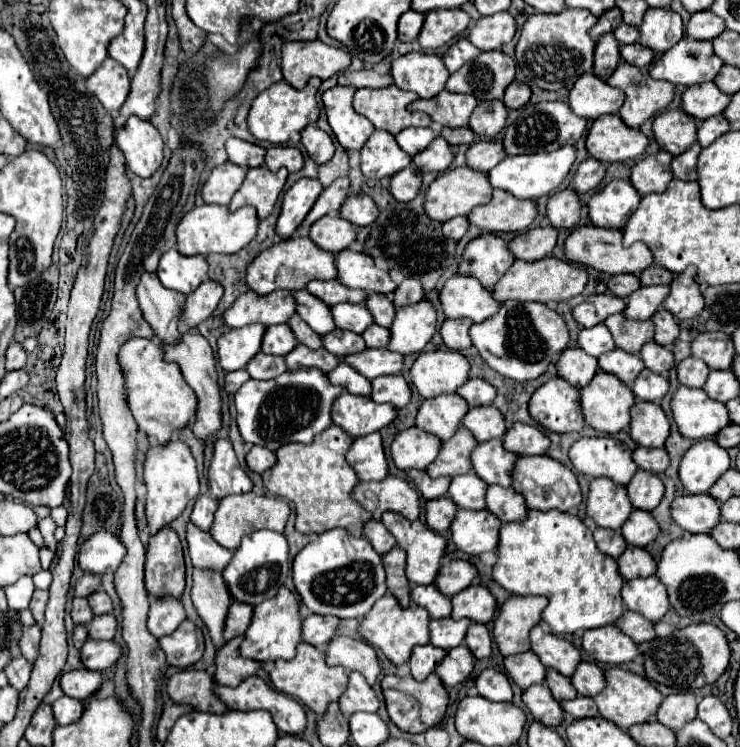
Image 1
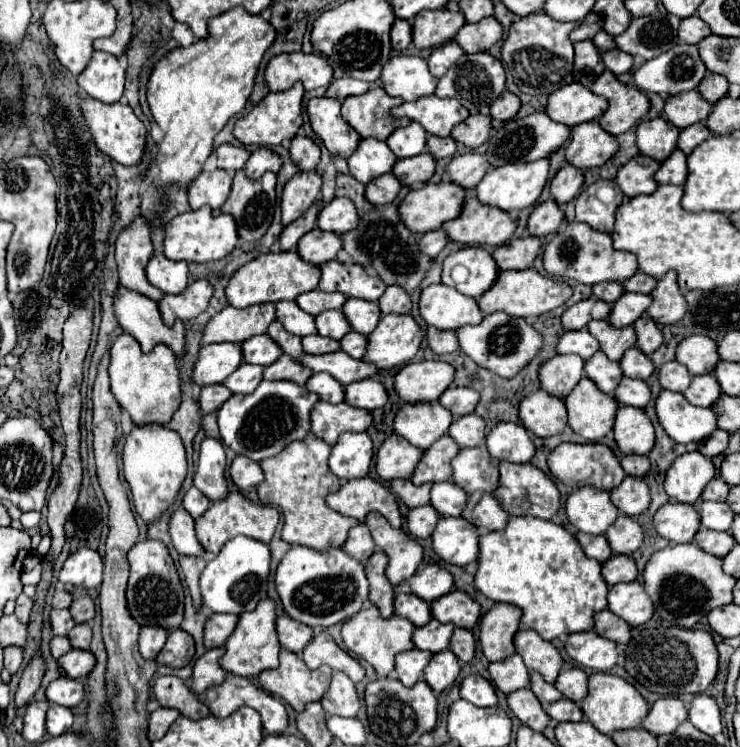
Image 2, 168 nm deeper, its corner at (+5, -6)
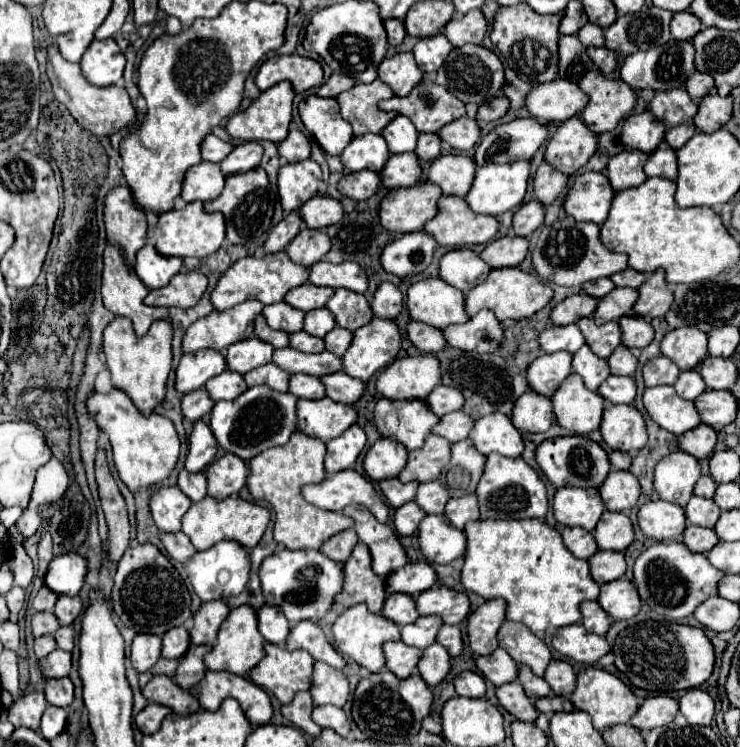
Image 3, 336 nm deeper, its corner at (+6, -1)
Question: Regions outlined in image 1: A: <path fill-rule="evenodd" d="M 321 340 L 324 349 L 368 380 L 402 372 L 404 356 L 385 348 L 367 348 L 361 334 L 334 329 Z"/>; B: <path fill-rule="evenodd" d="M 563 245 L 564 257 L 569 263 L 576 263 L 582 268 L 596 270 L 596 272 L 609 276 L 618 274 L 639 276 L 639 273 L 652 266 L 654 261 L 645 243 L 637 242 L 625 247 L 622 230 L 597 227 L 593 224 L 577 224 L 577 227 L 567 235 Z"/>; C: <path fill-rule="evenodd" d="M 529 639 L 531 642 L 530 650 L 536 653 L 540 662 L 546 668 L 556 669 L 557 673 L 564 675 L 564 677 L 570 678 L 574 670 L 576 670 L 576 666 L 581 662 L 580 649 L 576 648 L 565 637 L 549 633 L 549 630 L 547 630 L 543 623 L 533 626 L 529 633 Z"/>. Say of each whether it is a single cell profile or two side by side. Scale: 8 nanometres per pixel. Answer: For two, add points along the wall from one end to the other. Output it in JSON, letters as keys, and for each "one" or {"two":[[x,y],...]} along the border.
{"A":{"two":[[367,348],[353,353],[340,357]]},"B":"one","C":"one"}

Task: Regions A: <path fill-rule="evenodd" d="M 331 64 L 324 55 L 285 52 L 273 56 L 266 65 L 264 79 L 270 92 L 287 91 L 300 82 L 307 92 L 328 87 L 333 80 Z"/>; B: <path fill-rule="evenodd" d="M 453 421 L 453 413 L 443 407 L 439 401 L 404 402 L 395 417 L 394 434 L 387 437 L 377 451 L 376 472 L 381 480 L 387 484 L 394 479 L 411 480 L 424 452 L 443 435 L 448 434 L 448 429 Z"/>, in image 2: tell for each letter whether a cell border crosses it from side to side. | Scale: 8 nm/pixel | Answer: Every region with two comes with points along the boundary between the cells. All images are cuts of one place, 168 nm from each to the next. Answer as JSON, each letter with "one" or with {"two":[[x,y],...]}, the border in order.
{"A":"one","B":{"two":[[394,434],[396,433],[406,438],[423,452]]}}

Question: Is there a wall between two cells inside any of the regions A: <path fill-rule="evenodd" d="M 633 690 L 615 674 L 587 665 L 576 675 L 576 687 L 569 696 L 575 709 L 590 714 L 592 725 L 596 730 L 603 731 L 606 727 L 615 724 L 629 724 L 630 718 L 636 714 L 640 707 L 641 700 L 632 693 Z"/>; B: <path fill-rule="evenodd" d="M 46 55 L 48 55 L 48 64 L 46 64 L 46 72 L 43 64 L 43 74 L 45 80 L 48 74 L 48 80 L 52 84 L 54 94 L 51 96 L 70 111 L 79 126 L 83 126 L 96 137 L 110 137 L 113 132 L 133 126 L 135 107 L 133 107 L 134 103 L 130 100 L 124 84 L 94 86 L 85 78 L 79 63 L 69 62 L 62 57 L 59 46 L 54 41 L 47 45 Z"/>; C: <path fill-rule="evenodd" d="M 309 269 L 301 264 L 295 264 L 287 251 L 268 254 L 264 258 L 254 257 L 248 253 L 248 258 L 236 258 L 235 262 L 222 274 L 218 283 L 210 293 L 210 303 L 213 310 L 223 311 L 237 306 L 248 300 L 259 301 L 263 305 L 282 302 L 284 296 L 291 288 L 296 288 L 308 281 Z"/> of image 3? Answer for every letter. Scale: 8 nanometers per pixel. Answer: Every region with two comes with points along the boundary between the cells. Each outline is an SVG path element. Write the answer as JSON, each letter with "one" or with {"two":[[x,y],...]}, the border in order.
{"A":"one","B":"one","C":"one"}

